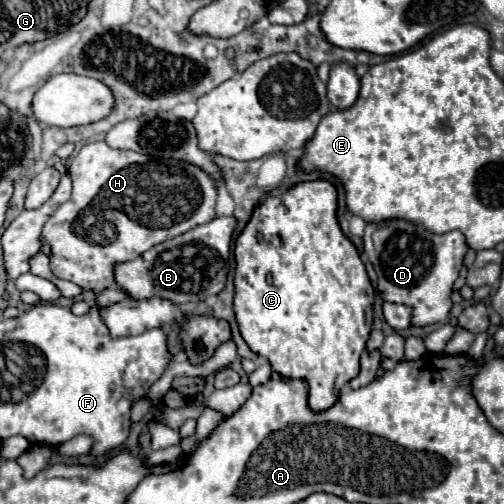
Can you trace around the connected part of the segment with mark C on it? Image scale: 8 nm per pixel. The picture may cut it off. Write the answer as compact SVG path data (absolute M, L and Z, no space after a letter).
M312 180L312 182L300 182L290 186L286 192L276 194L276 196L266 196L260 200L260 204L254 208L252 218L240 232L240 236L234 242L234 258L236 258L236 274L234 274L234 312L236 312L236 322L240 328L240 334L244 336L246 344L252 348L252 352L266 356L276 372L280 372L284 378L304 378L310 388L310 398L308 404L314 412L320 412L324 408L330 408L336 402L336 396L348 380L358 376L360 372L360 354L366 348L368 334L372 330L372 304L374 304L374 288L370 284L370 278L366 274L366 268L360 260L360 254L356 246L344 236L340 224L338 224L338 192L336 186L328 180Z

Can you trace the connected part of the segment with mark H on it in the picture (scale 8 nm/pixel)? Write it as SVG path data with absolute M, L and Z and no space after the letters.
M106 142L86 144L68 168L74 190L72 198L62 204L52 218L44 224L42 236L50 244L50 268L56 278L70 280L82 290L104 290L114 284L112 268L118 262L134 260L150 250L154 244L172 240L198 224L206 224L216 218L216 186L214 180L198 166L182 160L154 160L132 150L114 150Z

